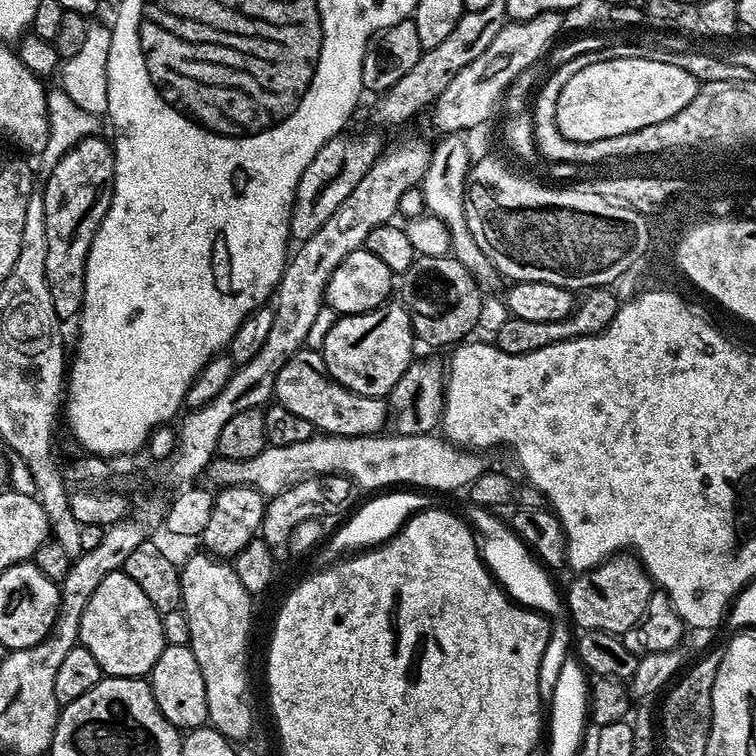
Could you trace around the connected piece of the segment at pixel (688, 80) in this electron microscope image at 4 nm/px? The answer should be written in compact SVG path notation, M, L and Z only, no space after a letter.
M648 55L596 62L583 67L562 87L557 102L557 128L576 143L597 142L630 134L631 131L673 118L674 114L689 105L700 85L694 74L686 74L680 66L670 66L666 58L654 60Z

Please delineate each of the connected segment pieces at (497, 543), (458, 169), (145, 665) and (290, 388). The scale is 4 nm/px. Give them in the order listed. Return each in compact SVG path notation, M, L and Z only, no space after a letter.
M480 510L476 513L475 527L480 527L479 535L482 537L482 559L488 565L488 571L496 577L501 588L512 597L518 604L523 604L525 608L533 609L545 617L564 616L566 604L556 593L556 588L552 585L549 573L543 564L529 552L528 547L517 538L507 523L492 517L493 513L488 510Z
M448 134L441 139L444 141L440 145L432 148L432 161L422 181L424 207L431 215L442 218L442 222L446 222L446 230L450 230L450 242L452 243L451 255L455 256L458 262L462 262L462 266L466 266L470 270L471 276L475 278L479 286L487 288L487 286L499 282L500 275L486 254L479 249L478 242L475 242L466 223L464 190L468 183L472 154L464 139L465 137L460 134Z
M123 570L111 572L98 582L98 590L90 594L86 610L82 610L79 643L94 654L104 676L147 677L165 646L161 615Z
M319 351L296 352L290 362L278 370L274 400L286 406L286 410L306 418L306 422L310 422L317 433L329 436L374 436L383 433L390 420L385 397L358 394L342 387L328 373L324 357Z

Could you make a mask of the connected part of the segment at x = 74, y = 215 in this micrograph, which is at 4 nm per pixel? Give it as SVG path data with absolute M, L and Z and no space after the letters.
M103 135L88 136L73 146L47 173L48 181L44 184L42 195L46 210L46 274L48 285L52 288L54 298L54 314L58 314L61 322L76 320L80 307L84 305L86 290L86 258L92 249L94 234L106 214L112 201L112 183L114 182L113 145L103 140Z

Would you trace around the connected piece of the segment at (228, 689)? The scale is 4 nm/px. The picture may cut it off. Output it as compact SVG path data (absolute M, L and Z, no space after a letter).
M203 550L197 556L189 558L180 568L182 582L182 611L186 614L190 626L188 644L194 658L198 658L198 667L202 670L202 682L206 682L206 706L208 724L224 735L228 740L239 742L252 732L252 704L248 701L248 635L252 632L253 597L242 586L235 567L223 559Z

